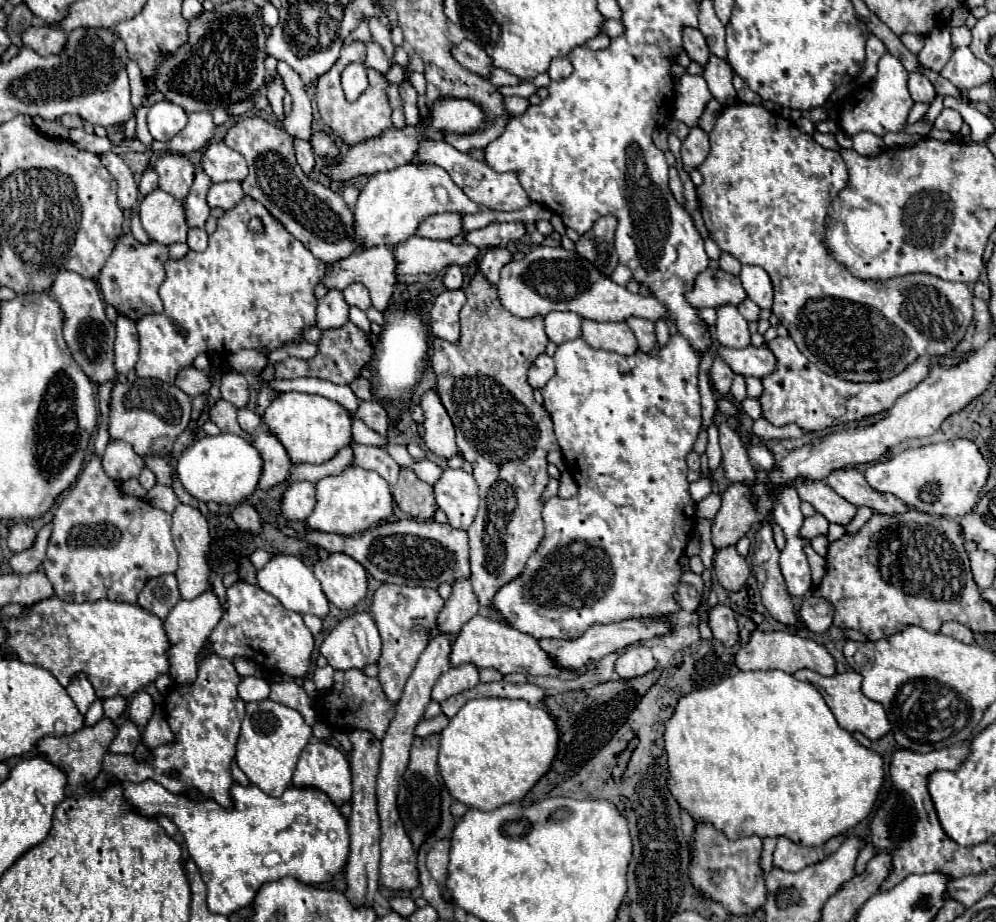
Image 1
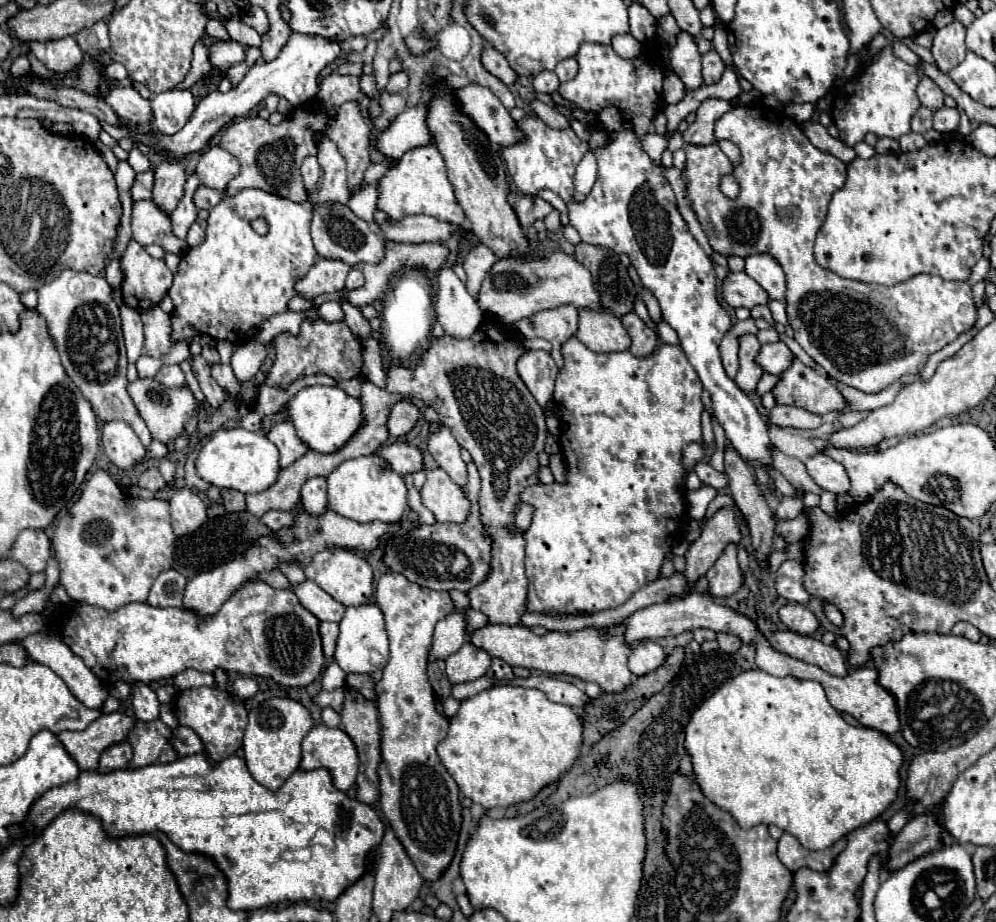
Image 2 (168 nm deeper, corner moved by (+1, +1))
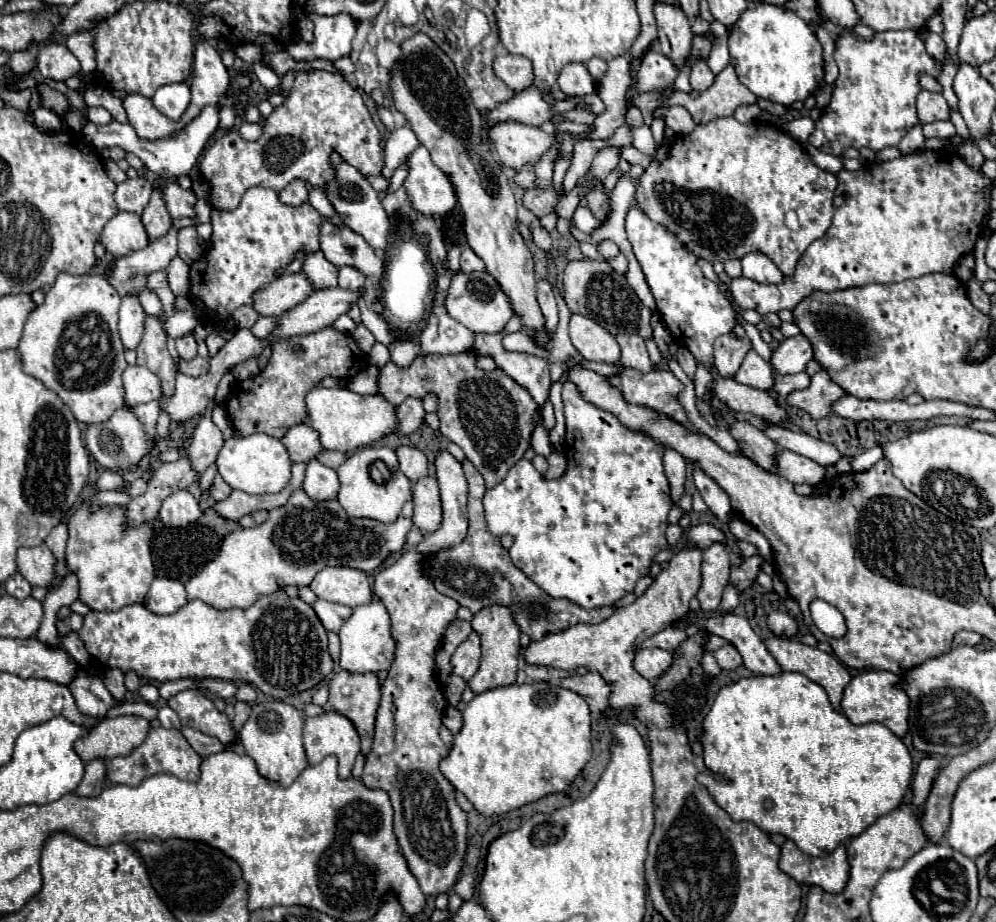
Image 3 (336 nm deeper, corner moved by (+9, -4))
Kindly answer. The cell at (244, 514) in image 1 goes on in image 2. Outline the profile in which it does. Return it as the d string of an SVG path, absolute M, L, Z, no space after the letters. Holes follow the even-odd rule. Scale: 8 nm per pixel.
M221 490L221 498L223 498L223 504L225 504L227 512L245 510L245 494L235 492L235 490Z

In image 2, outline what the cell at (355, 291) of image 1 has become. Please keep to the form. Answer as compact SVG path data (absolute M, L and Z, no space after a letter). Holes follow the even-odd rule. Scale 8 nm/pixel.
M353 266L351 268L351 272L349 272L349 276L347 276L347 290L353 290L353 288L361 288L365 284L365 280L363 280L363 272L361 272L361 268L359 266Z

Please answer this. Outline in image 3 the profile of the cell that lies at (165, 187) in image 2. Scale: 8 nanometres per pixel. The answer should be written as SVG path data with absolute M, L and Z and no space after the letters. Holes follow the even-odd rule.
M153 187L153 195L151 195L141 219L143 219L143 225L145 225L151 241L163 237L163 233L167 233L167 229L173 225L173 219L167 213L167 207L163 201L161 187Z

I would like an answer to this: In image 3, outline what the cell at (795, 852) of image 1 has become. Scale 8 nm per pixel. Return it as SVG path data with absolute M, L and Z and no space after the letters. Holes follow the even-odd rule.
M785 841L781 847L779 869L793 877L797 883L817 885L829 893L839 893L847 883L849 865L843 845L839 845L831 855L815 859L799 851L793 841Z

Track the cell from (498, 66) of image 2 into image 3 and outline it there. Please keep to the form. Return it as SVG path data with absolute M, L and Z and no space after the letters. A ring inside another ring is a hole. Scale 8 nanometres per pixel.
M509 53L495 57L493 71L513 93L531 87L531 63L525 57Z

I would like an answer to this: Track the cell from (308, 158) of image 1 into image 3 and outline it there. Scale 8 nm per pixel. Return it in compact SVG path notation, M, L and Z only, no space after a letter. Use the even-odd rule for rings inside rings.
M295 179L291 181L281 193L279 193L281 201L283 203L289 203L289 205L301 205L307 201L307 185L303 179Z

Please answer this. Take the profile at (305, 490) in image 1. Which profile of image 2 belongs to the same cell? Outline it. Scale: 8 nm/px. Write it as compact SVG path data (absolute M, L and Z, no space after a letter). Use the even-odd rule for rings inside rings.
M317 476L307 480L301 490L301 502L309 514L321 514L327 508L327 478Z

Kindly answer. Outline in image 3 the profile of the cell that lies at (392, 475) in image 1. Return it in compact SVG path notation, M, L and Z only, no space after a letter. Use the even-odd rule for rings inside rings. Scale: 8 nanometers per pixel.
M399 447L395 449L397 453L397 459L399 459L399 467L401 467L401 473L411 481L419 481L421 477L427 475L427 457L415 449L415 447Z

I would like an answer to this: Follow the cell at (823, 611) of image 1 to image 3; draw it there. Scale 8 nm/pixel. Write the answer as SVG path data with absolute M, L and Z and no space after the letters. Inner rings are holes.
M785 611L769 613L767 625L779 637L795 637L797 635L797 621L789 613L785 613Z

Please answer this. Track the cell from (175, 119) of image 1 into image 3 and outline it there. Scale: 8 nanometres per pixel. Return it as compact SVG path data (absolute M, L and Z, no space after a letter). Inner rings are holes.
M171 83L171 85L159 87L151 101L159 113L167 115L173 121L179 121L179 117L185 113L191 101L191 91L187 83Z

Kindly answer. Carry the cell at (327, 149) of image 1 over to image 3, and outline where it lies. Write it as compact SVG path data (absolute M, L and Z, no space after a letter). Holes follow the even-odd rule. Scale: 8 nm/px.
M251 187L241 197L241 203L237 209L223 211L223 209L211 209L211 241L209 249L189 265L189 297L197 303L201 303L205 311L205 321L209 323L223 323L229 319L229 315L241 307L241 305L253 305L253 295L263 291L271 281L279 277L279 269L285 269L299 251L305 255L311 255L319 249L319 225L321 215L311 207L309 201L303 205L287 205L279 199L279 195L271 189L263 187Z

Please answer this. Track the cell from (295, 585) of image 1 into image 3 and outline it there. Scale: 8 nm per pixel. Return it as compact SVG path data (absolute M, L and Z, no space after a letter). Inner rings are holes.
M317 599L313 603L313 609L315 609L319 621L323 623L323 627L327 631L335 631L335 633L339 631L339 627L343 625L343 621L351 615L351 607L329 603L329 601L323 601L323 599Z

